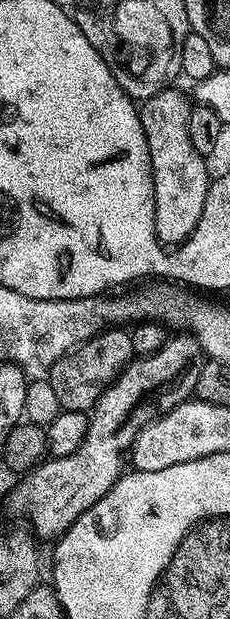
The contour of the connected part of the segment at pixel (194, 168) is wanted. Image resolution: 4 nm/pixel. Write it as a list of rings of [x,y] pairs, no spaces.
[[[170,88],[160,90],[155,96],[144,99],[139,106],[143,136],[147,136],[147,152],[151,156],[151,172],[155,184],[155,232],[162,247],[165,248],[176,248],[192,238],[193,229],[202,225],[205,201],[209,198],[211,173],[209,174],[208,168],[205,167],[208,166],[207,160],[199,152],[195,152],[195,144],[191,144],[191,132],[187,132],[191,102],[188,97],[186,98],[177,88]]]

